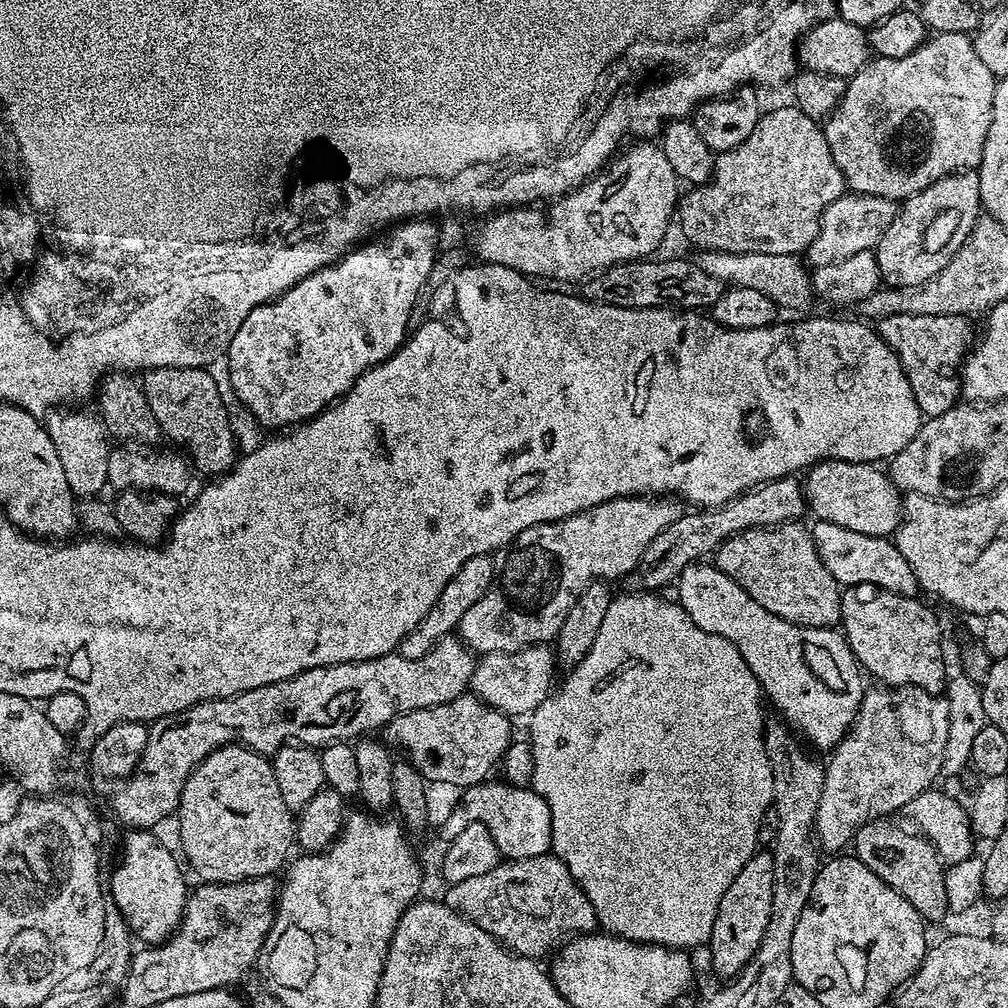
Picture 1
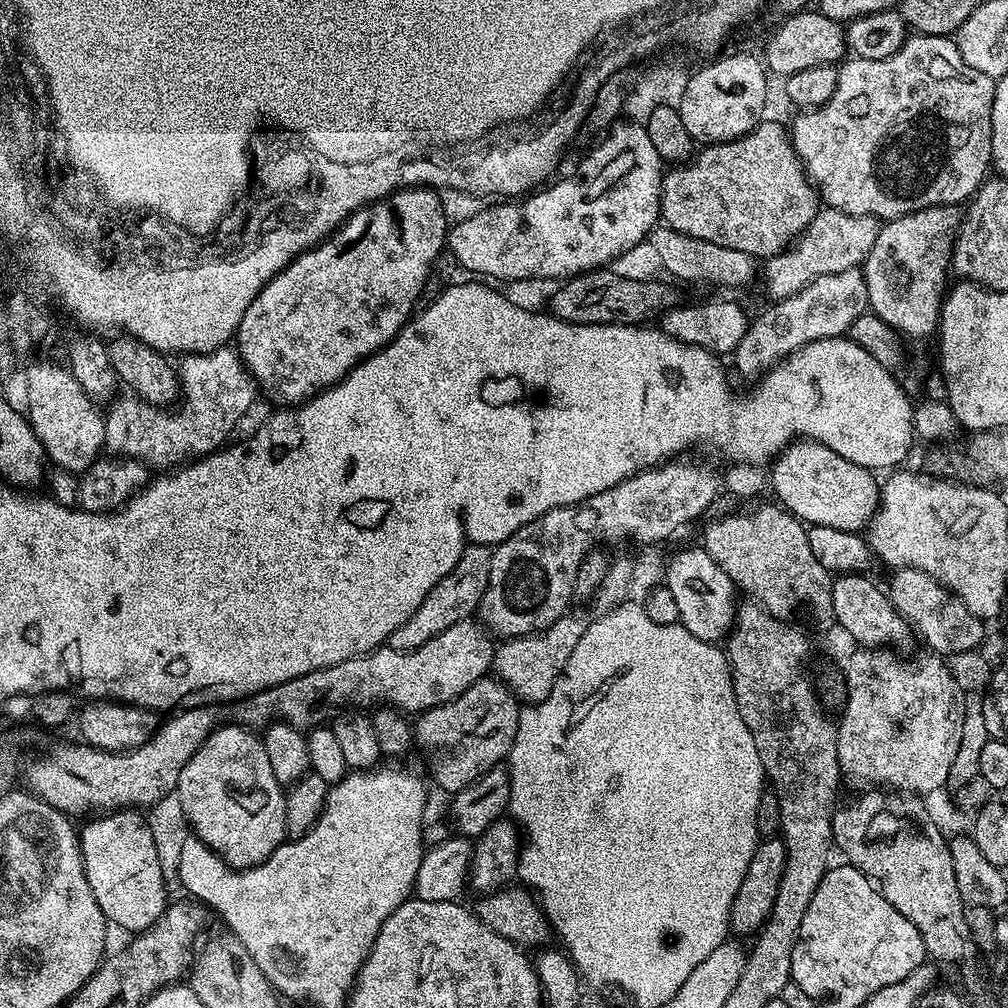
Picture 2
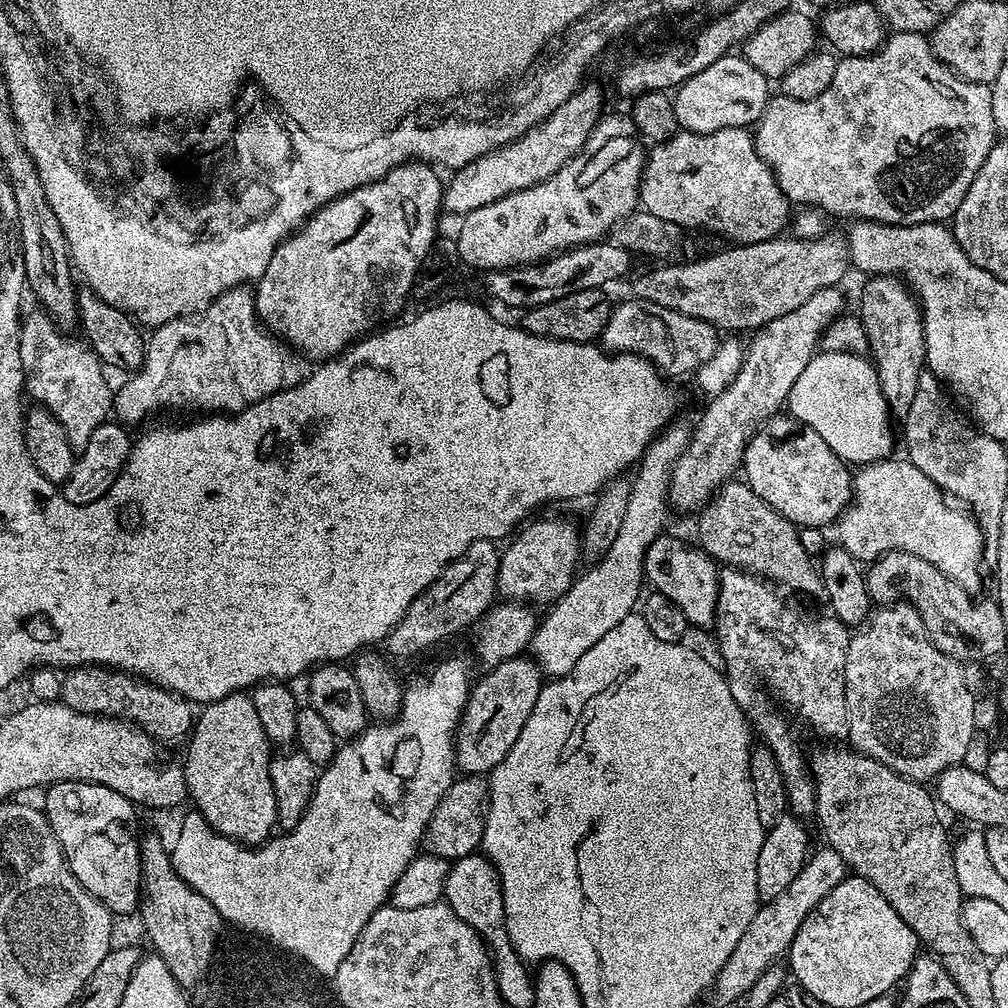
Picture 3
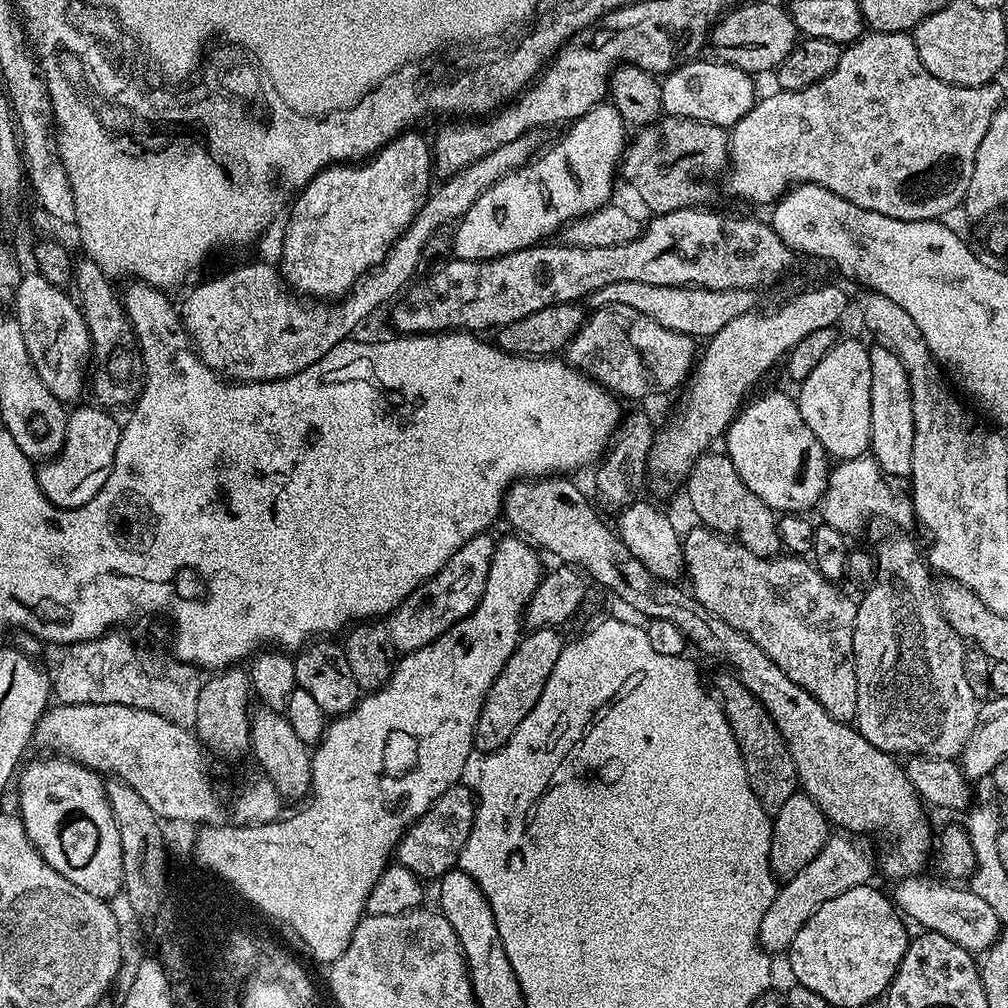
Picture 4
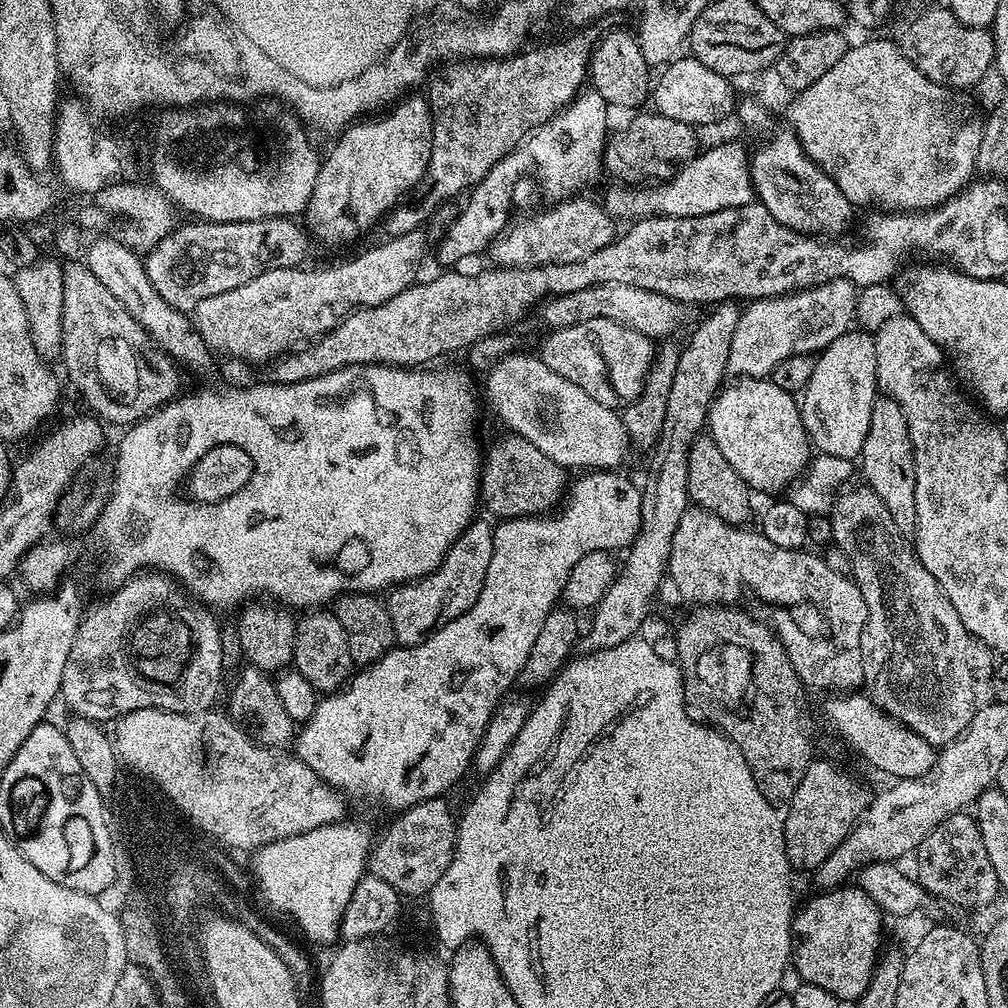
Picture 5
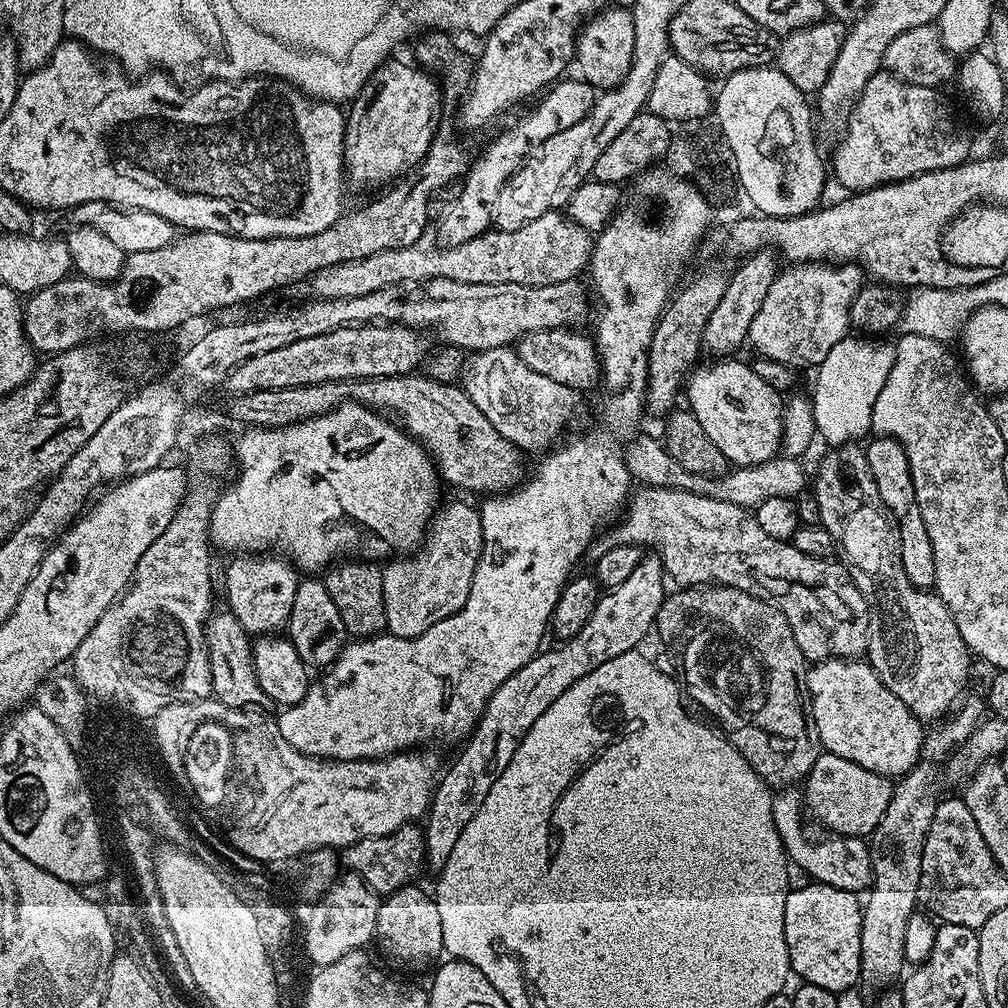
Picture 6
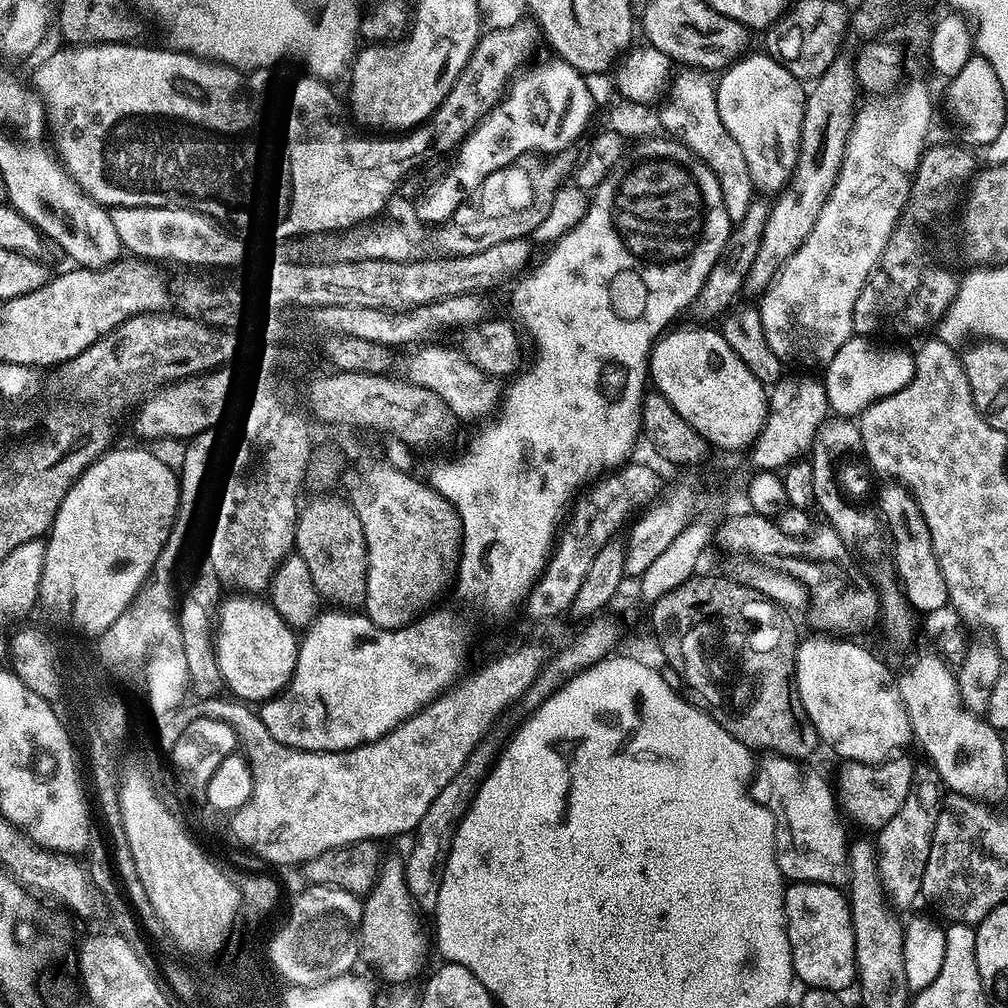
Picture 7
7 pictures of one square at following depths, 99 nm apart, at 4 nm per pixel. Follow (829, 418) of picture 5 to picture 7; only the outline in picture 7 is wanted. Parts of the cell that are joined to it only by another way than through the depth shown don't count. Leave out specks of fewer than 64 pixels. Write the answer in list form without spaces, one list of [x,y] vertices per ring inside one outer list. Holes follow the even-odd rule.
[[[853,335],[834,354],[834,358],[823,369],[824,384],[829,409],[840,418],[856,418],[874,402],[897,392],[910,382],[914,374],[916,357],[904,348],[887,348],[880,342],[875,348],[871,339]]]

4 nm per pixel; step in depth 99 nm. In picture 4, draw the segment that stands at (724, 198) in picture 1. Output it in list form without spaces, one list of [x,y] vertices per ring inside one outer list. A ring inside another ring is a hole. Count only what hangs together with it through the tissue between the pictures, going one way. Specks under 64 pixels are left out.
[[[665,115],[635,135],[624,150],[622,180],[640,195],[652,214],[703,205],[708,188],[700,179],[716,176],[720,171],[721,175],[730,164],[729,133],[713,124]]]

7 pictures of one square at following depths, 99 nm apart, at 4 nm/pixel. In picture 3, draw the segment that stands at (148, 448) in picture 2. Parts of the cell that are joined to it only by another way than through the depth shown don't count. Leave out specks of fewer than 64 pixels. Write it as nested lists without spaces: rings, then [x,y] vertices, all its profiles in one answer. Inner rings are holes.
[[[247,287],[231,288],[229,292],[223,292],[217,300],[213,300],[212,303],[195,318],[181,318],[171,320],[166,324],[158,324],[151,329],[151,332],[152,337],[149,338],[148,336],[146,340],[142,367],[135,374],[130,375],[132,377],[130,377],[120,389],[117,387],[114,392],[115,419],[123,422],[125,425],[133,426],[132,424],[138,423],[139,420],[146,419],[148,412],[156,412],[159,408],[189,408],[190,411],[196,412],[192,414],[235,414],[246,410],[251,404],[262,402],[262,398],[272,396],[275,392],[285,387],[286,380],[284,380],[284,371],[288,368],[289,349],[261,324],[260,317],[256,315],[256,297]]]

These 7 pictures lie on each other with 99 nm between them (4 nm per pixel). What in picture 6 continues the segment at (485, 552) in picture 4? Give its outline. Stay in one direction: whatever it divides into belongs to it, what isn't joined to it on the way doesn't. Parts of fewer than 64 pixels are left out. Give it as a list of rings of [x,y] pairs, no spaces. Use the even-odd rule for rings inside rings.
[[[448,504],[437,511],[430,531],[419,549],[392,558],[382,571],[382,598],[386,606],[387,631],[398,638],[414,638],[426,634],[430,626],[458,614],[470,598],[474,570],[484,545],[480,509],[468,504]]]

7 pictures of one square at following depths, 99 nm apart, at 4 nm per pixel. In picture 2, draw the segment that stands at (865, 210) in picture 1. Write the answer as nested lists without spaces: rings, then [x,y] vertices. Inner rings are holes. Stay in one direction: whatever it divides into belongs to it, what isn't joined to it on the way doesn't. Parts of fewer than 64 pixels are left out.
[[[824,206],[817,211],[816,217],[810,222],[810,226],[796,237],[795,241],[788,245],[777,256],[767,257],[765,268],[762,268],[762,276],[765,276],[764,288],[772,295],[773,301],[785,300],[790,294],[798,294],[814,278],[822,278],[822,274],[842,274],[842,270],[860,268],[865,258],[870,254],[870,246],[874,246],[874,238],[878,238],[881,221],[875,216],[855,216],[846,214],[842,210]]]

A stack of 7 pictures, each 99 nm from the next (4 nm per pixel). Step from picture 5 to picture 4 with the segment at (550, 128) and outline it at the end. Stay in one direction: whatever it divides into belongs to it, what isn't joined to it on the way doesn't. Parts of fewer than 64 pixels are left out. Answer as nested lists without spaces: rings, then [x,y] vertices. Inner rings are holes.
[[[605,102],[594,106],[588,113],[582,118],[571,121],[567,125],[568,133],[549,150],[548,153],[537,155],[535,159],[524,165],[523,168],[516,169],[515,172],[506,174],[498,182],[494,182],[494,186],[490,186],[490,190],[483,192],[480,197],[474,202],[474,206],[470,206],[470,210],[466,210],[466,214],[460,217],[458,223],[455,225],[456,233],[452,236],[452,248],[454,251],[455,259],[457,260],[493,260],[499,256],[505,256],[511,252],[517,252],[523,248],[531,248],[541,242],[547,241],[549,238],[561,231],[564,225],[572,223],[579,216],[589,216],[592,212],[597,212],[600,208],[603,208],[605,204],[609,203],[613,199],[612,196],[612,183],[618,180],[618,169],[622,164],[622,157],[626,147],[626,136],[624,140],[624,131],[626,131],[626,125],[624,119],[618,114],[618,110],[610,102]]]

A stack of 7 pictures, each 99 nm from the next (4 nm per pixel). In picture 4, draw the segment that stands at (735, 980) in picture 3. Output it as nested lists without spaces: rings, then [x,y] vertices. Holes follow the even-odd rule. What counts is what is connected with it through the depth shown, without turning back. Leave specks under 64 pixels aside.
[[[832,834],[829,835],[827,842],[818,850],[818,854],[806,865],[803,870],[798,870],[794,878],[783,881],[776,889],[774,902],[770,902],[770,910],[762,914],[762,926],[760,927],[760,947],[769,954],[787,953],[791,948],[794,938],[798,938],[798,930],[806,926],[810,914],[822,906],[822,902],[830,902],[830,898],[838,898],[838,894],[846,894],[846,890],[854,890],[854,886],[862,886],[869,883],[873,878],[872,871],[875,873],[878,868],[878,860],[872,857],[872,848],[868,844],[859,844],[857,837],[852,834]]]

